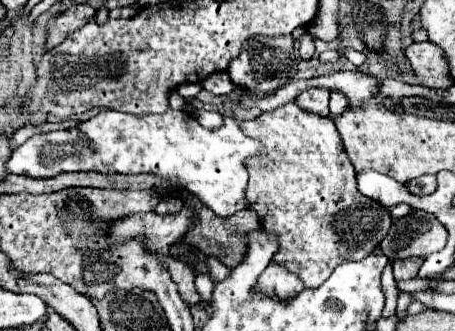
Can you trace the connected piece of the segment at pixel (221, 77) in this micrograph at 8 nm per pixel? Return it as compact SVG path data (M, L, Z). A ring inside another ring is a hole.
M218 72L218 74L210 76L210 78L206 78L202 82L202 86L204 86L204 90L208 90L208 92L212 92L216 96L226 96L226 94L230 94L234 90L234 84L230 84L228 72Z

